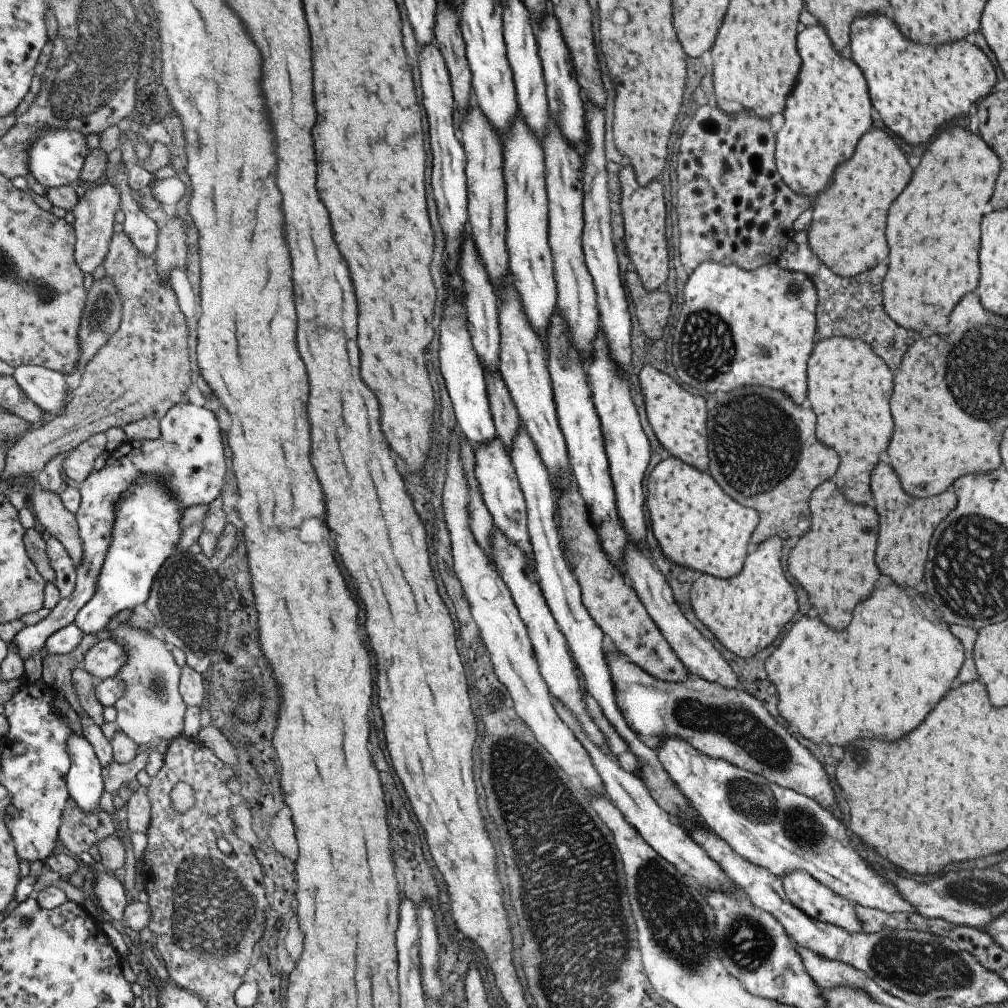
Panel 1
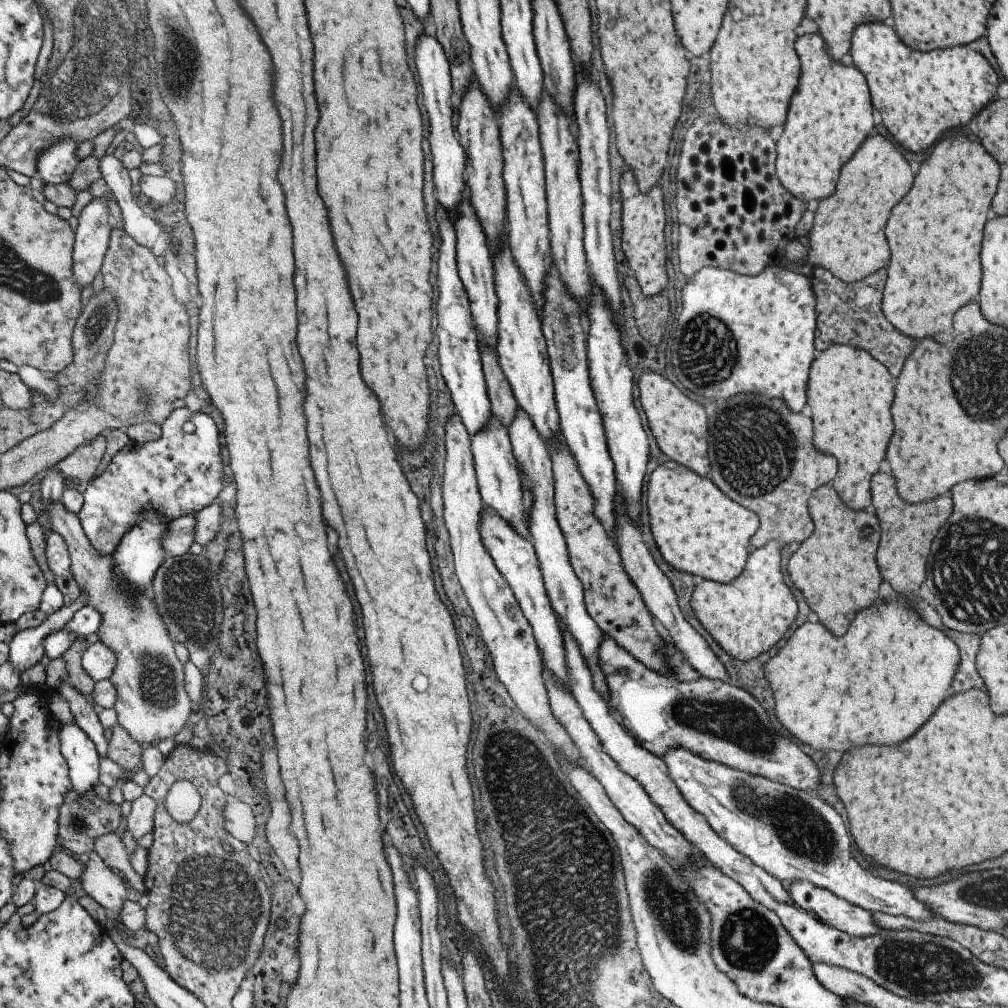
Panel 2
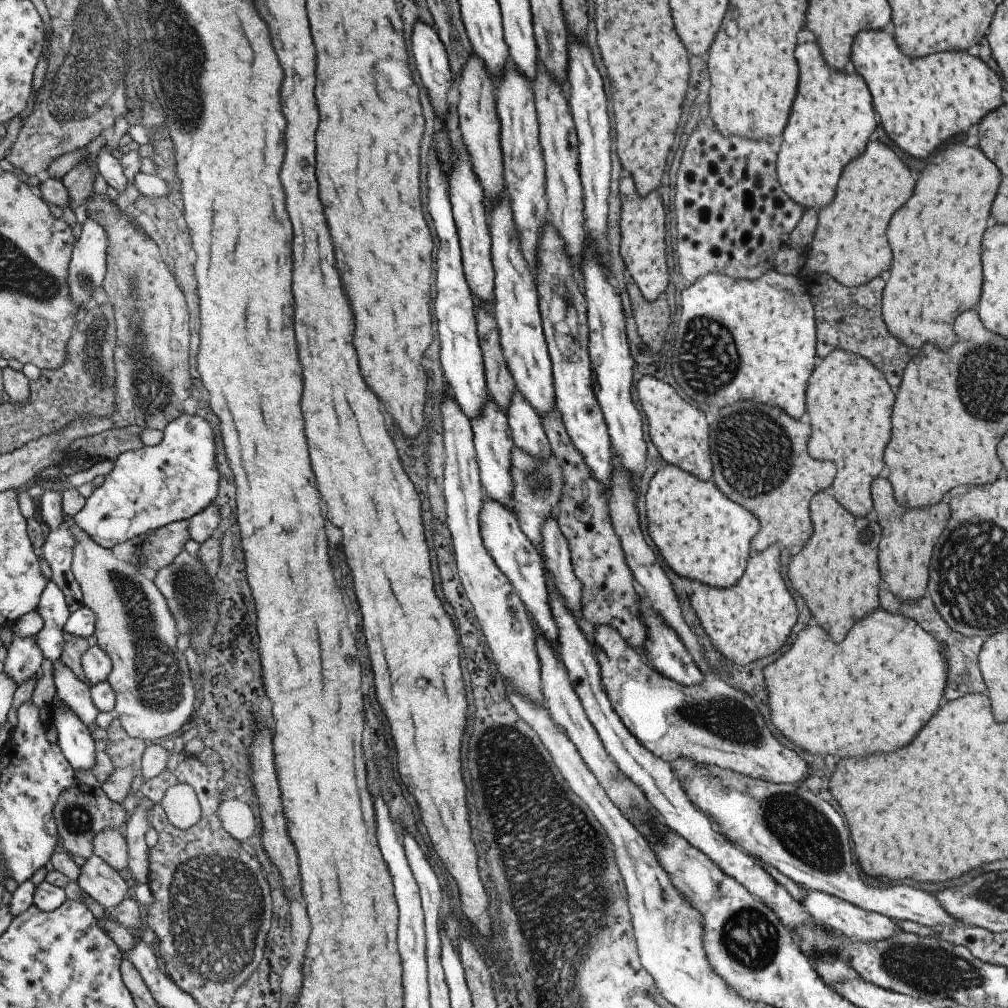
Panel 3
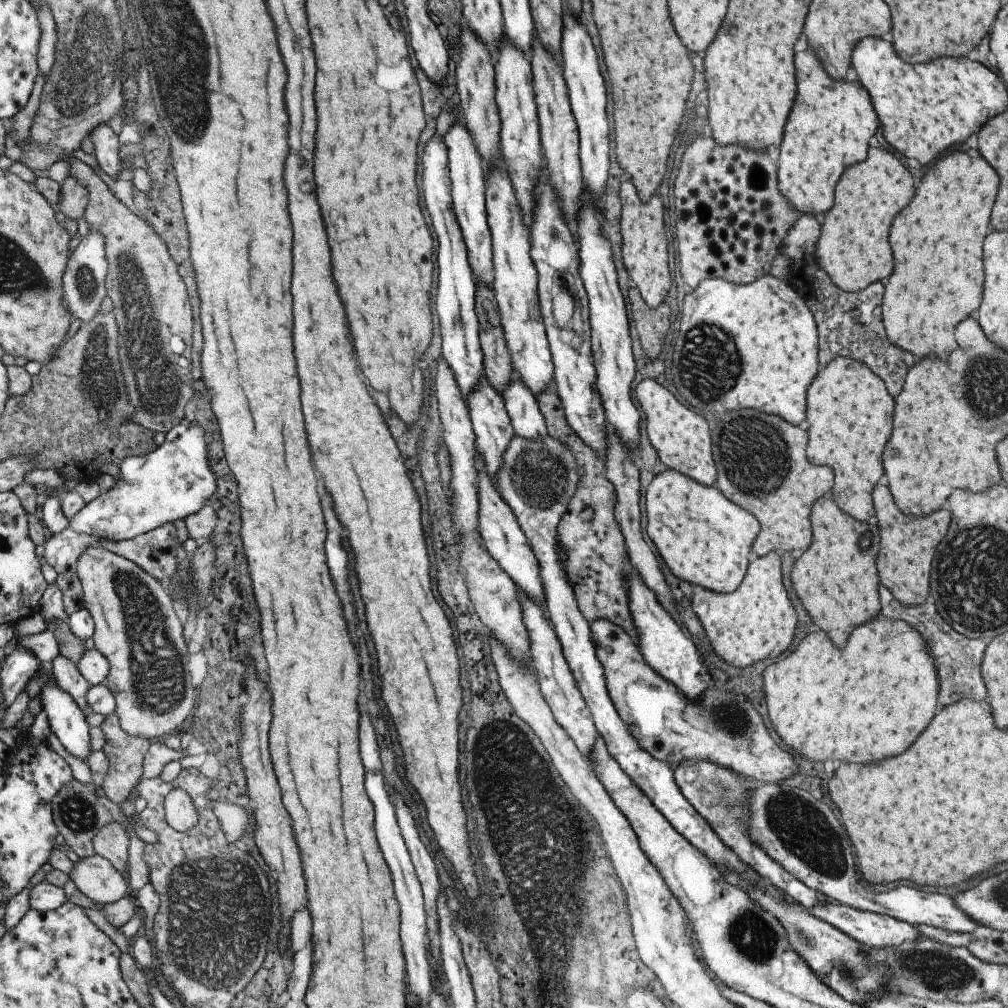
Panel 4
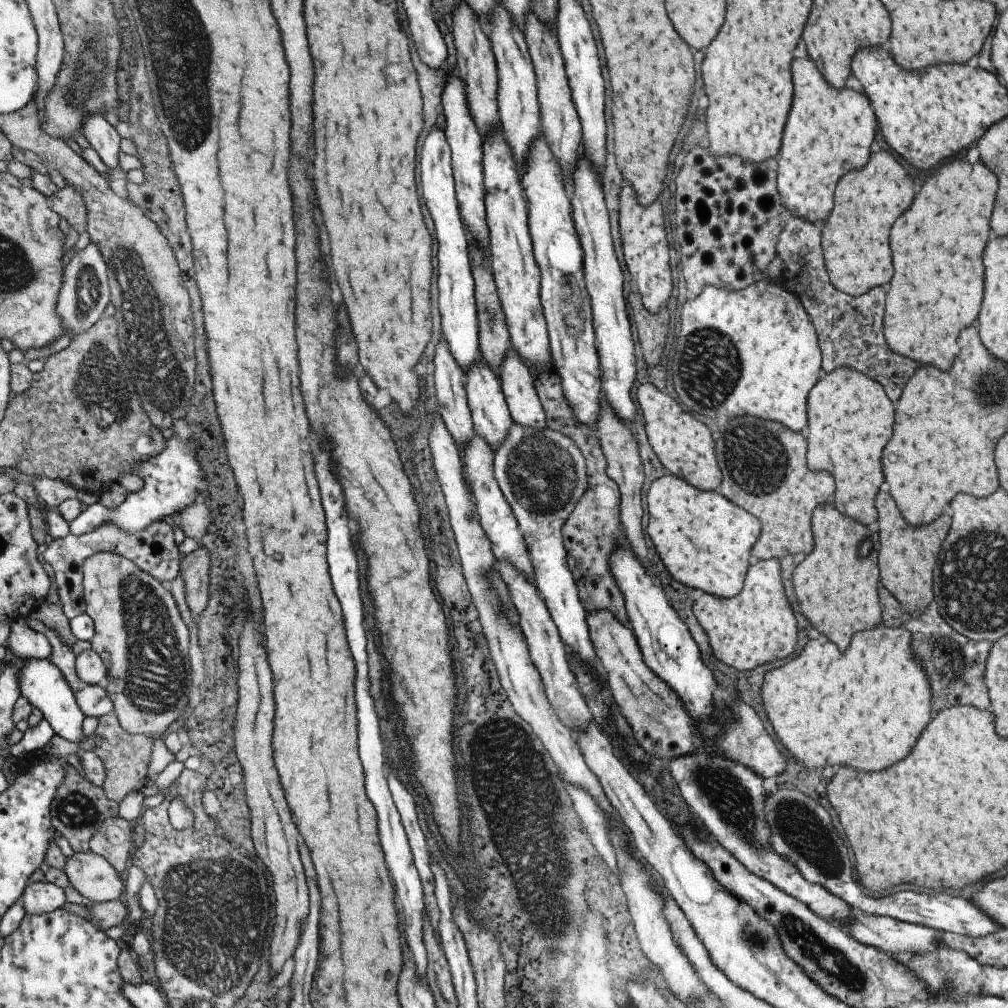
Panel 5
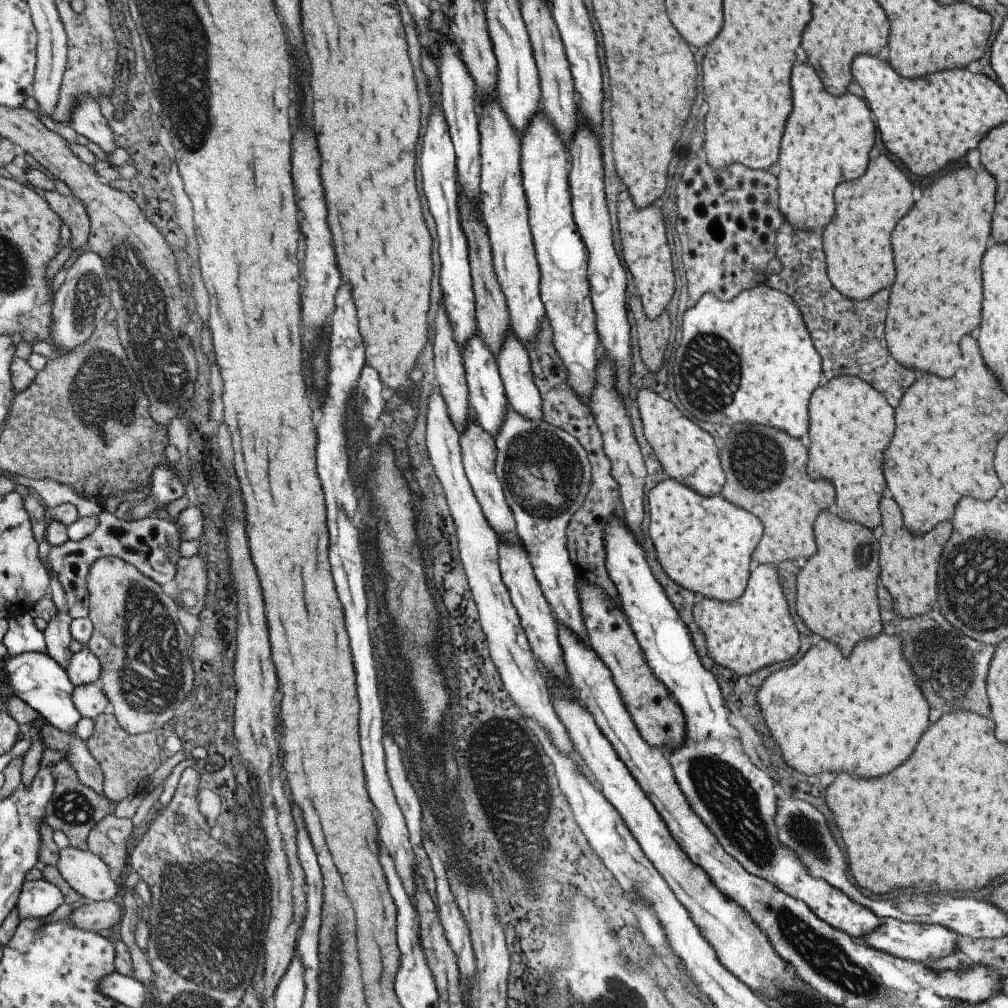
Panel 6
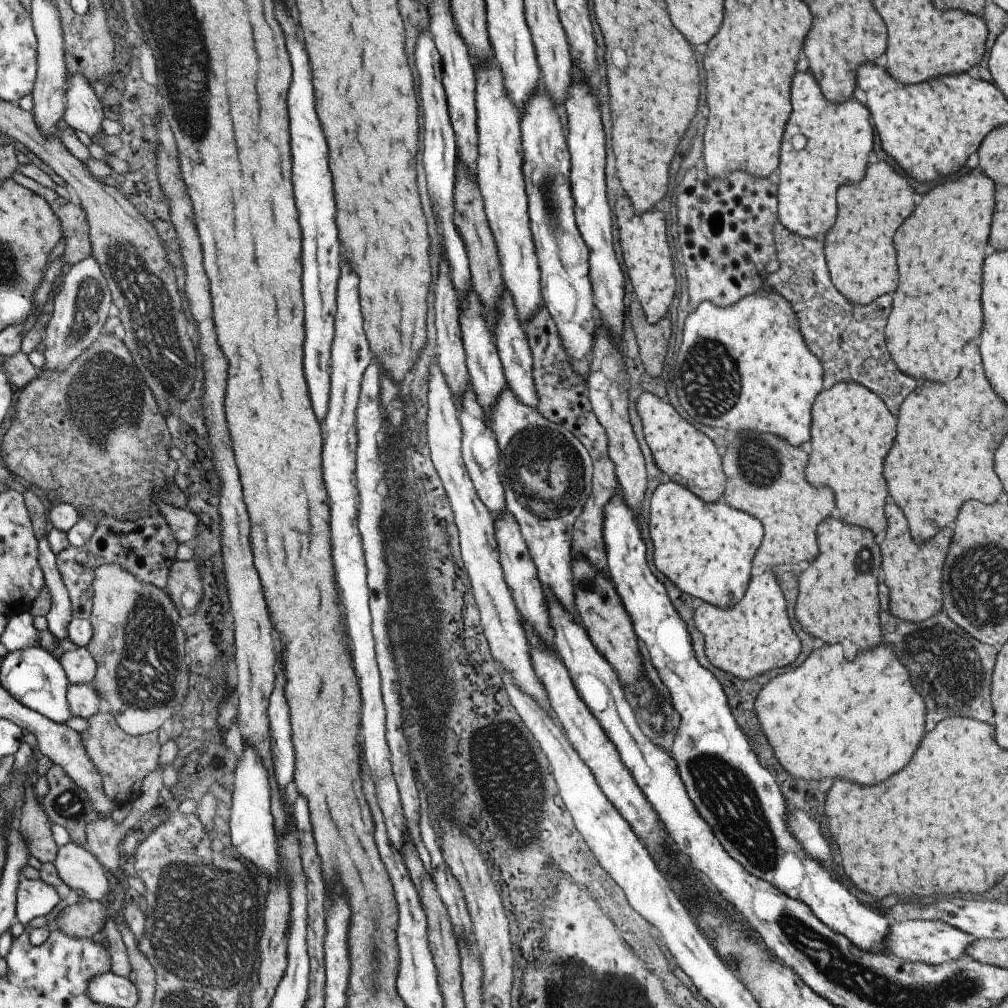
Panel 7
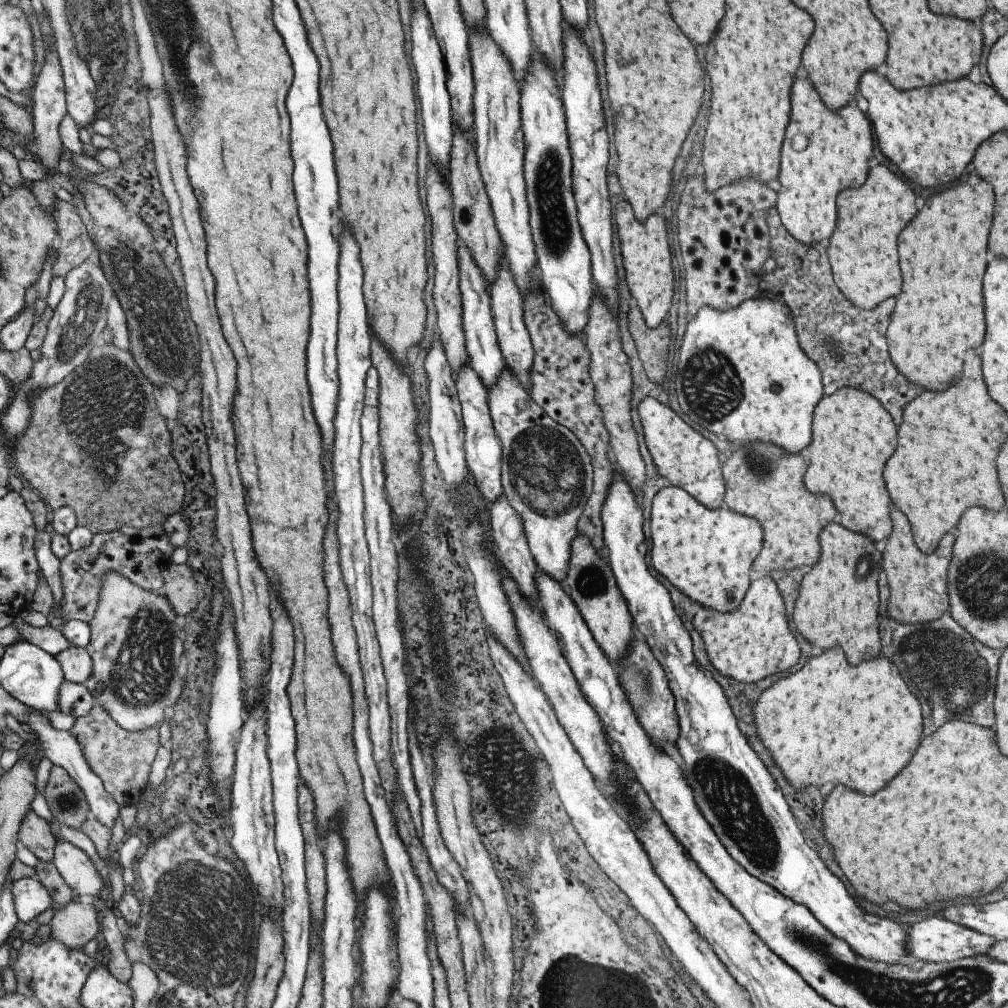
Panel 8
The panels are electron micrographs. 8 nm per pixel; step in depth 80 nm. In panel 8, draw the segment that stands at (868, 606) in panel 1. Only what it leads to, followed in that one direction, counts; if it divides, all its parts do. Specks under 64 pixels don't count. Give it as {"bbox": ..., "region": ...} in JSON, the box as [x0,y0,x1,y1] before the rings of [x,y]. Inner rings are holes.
{"bbox":[753,650,921,794],"region":[[[825,650],[821,656],[811,658],[797,672],[785,676],[777,680],[774,684],[766,688],[757,699],[757,704],[753,708],[753,718],[755,718],[755,732],[757,738],[761,740],[763,746],[769,750],[773,762],[777,764],[777,768],[781,770],[783,778],[793,786],[801,788],[801,786],[823,786],[823,782],[831,782],[831,784],[843,784],[849,790],[861,792],[861,794],[875,794],[877,790],[881,790],[913,756],[917,744],[919,744],[919,736],[921,736],[921,710],[919,710],[919,702],[911,696],[911,692],[905,686],[904,678],[897,672],[897,668],[885,660],[885,658],[873,658],[867,662],[861,662],[857,666],[849,666],[839,650]]]}

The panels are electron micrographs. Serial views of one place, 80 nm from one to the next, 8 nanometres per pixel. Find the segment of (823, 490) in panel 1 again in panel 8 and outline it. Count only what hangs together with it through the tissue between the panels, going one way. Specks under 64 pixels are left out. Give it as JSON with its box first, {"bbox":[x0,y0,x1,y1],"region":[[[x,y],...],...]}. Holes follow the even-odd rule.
{"bbox":[792,524,881,666],"region":[[[826,524],[818,534],[818,545],[821,554],[818,554],[817,564],[809,570],[809,576],[803,576],[799,596],[795,599],[792,608],[792,618],[796,631],[809,644],[819,646],[821,650],[841,646],[845,660],[855,666],[865,658],[879,656],[879,636],[877,636],[877,574],[881,570],[881,554],[875,550],[873,542],[867,535],[855,534],[841,524]]]}

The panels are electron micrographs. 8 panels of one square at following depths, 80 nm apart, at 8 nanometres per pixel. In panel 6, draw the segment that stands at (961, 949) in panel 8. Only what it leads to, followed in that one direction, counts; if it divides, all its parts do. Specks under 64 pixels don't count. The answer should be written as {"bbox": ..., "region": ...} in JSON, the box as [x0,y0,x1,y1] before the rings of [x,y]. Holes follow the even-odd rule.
{"bbox":[861,918,958,963],"region":[[[886,918],[861,942],[874,949],[886,952],[891,956],[918,963],[933,963],[937,959],[957,953],[956,940],[958,934],[938,924],[921,924],[918,922],[901,922],[894,918]]]}

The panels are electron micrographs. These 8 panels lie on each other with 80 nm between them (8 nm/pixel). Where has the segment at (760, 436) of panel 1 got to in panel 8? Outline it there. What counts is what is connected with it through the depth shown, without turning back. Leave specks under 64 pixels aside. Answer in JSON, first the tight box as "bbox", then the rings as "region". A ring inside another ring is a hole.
{"bbox":[722,441,835,573],"region":[[[753,441],[735,447],[734,452],[726,458],[722,470],[724,480],[723,506],[730,511],[754,518],[762,528],[762,549],[750,566],[753,570],[771,573],[775,570],[793,570],[801,566],[811,566],[818,559],[818,534],[833,520],[835,507],[827,496],[811,494],[803,484],[806,465],[799,456],[785,452],[777,445]]]}

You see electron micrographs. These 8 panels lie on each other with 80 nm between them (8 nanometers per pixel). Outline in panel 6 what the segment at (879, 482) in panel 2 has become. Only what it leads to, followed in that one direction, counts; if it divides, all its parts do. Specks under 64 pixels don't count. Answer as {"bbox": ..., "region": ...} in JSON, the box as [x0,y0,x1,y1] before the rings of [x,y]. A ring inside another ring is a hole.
{"bbox":[879,498,951,617],"region":[[[881,498],[879,512],[881,512],[881,528],[883,528],[883,534],[879,538],[879,568],[881,568],[879,580],[891,594],[891,600],[903,608],[903,610],[895,611],[899,617],[923,616],[936,602],[939,557],[943,544],[947,542],[947,538],[951,534],[951,524],[943,522],[924,535],[914,535],[909,534],[909,530],[903,526],[899,508],[891,498]]]}

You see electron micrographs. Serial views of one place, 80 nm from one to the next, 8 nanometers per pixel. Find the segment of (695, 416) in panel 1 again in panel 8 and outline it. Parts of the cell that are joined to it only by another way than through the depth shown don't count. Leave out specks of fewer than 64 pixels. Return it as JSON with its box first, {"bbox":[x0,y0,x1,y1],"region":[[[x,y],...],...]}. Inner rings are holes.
{"bbox":[637,396,724,510],"region":[[[646,396],[637,405],[638,417],[642,426],[642,435],[646,449],[656,466],[656,472],[673,487],[688,492],[705,508],[715,510],[723,506],[724,480],[719,467],[717,449],[700,433],[691,429],[668,407]]]}

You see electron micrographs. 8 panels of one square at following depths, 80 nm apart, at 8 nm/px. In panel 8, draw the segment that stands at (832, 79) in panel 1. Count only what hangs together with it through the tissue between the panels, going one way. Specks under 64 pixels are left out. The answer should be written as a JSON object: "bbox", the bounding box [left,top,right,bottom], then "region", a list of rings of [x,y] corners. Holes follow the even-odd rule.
{"bbox":[776,80,873,245],"region":[[[795,80],[791,86],[791,116],[789,126],[785,128],[785,140],[781,146],[778,164],[779,190],[776,193],[776,211],[785,230],[804,245],[811,243],[825,244],[835,228],[835,196],[843,188],[857,188],[865,182],[869,166],[869,156],[873,152],[873,138],[869,118],[853,106],[845,106],[830,111],[822,100],[819,100],[813,86],[805,80]],[[801,134],[807,138],[807,146],[803,150],[791,148],[791,136]]]}

